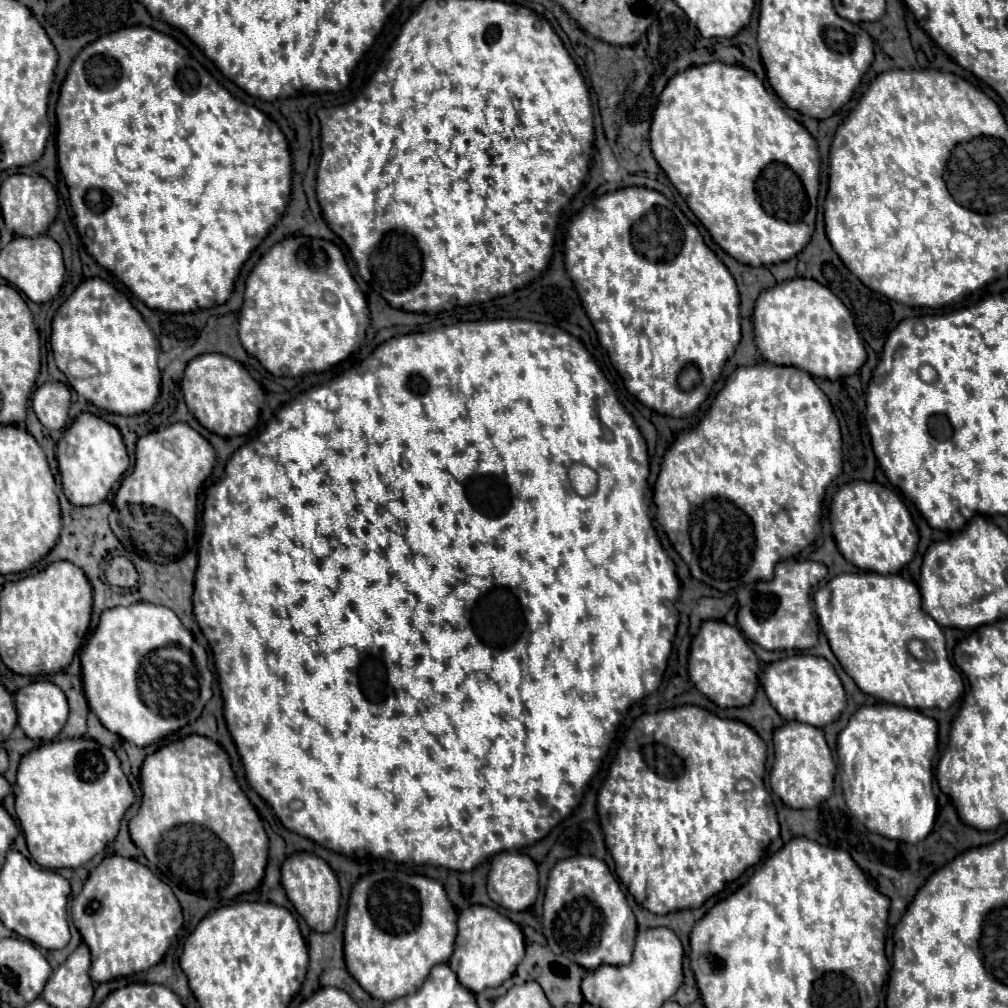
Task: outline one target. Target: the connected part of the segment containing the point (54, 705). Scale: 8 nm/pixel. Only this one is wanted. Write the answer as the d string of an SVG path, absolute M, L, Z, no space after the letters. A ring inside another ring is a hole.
M34 681L14 695L18 725L30 739L52 741L68 719L64 691L52 681Z

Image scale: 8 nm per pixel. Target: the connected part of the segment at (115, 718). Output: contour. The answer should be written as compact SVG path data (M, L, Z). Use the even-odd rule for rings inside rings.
M154 603L106 609L82 653L82 683L90 709L108 731L138 747L188 725L188 705L190 721L198 719L212 697L213 681L204 648L172 609Z

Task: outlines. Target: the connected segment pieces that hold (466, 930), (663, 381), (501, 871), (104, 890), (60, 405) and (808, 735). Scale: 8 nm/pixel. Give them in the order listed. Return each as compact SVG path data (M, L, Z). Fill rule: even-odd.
M470 905L460 911L456 949L448 963L466 989L470 989L472 993L480 993L488 987L498 987L508 977L512 977L524 957L524 949L526 943L522 929L514 921L492 907Z
M624 187L624 189L604 193L602 197L584 205L584 209L570 221L568 235L564 241L564 261L566 261L566 271L568 271L570 279L574 281L574 287L582 299L586 313L588 313L588 319L592 321L592 325L598 333L598 341L606 351L610 351L612 365L616 367L616 371L620 371L620 377L624 379L626 389L632 395L636 395L646 407L650 407L662 415L688 417L690 413L694 413L700 407L700 403L706 401L726 359L734 353L734 347L740 341L740 295L738 295L736 281L730 275L728 267L714 255L712 249L708 249L708 245L704 243L696 225L692 225L678 207L674 209L674 207L662 207L662 205L668 205L668 199L662 193L648 189L648 187Z
M500 851L492 857L488 873L488 895L510 911L532 907L538 897L536 863L518 851Z
M108 855L90 873L82 893L72 901L74 925L92 951L90 977L104 983L156 965L182 927L182 909L172 889L134 859ZM178 911L178 927L176 927Z
M48 381L36 389L32 407L44 427L62 429L68 419L70 391L62 381Z
M788 721L774 731L774 749L776 761L770 773L770 785L784 805L792 809L812 809L830 797L836 763L822 729L800 721Z

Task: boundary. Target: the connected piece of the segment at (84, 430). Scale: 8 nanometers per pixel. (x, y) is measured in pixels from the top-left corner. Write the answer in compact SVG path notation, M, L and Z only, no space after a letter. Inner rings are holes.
M80 413L64 431L56 445L56 459L62 479L62 491L72 505L96 505L106 499L108 491L128 469L128 453L120 431L94 413Z

